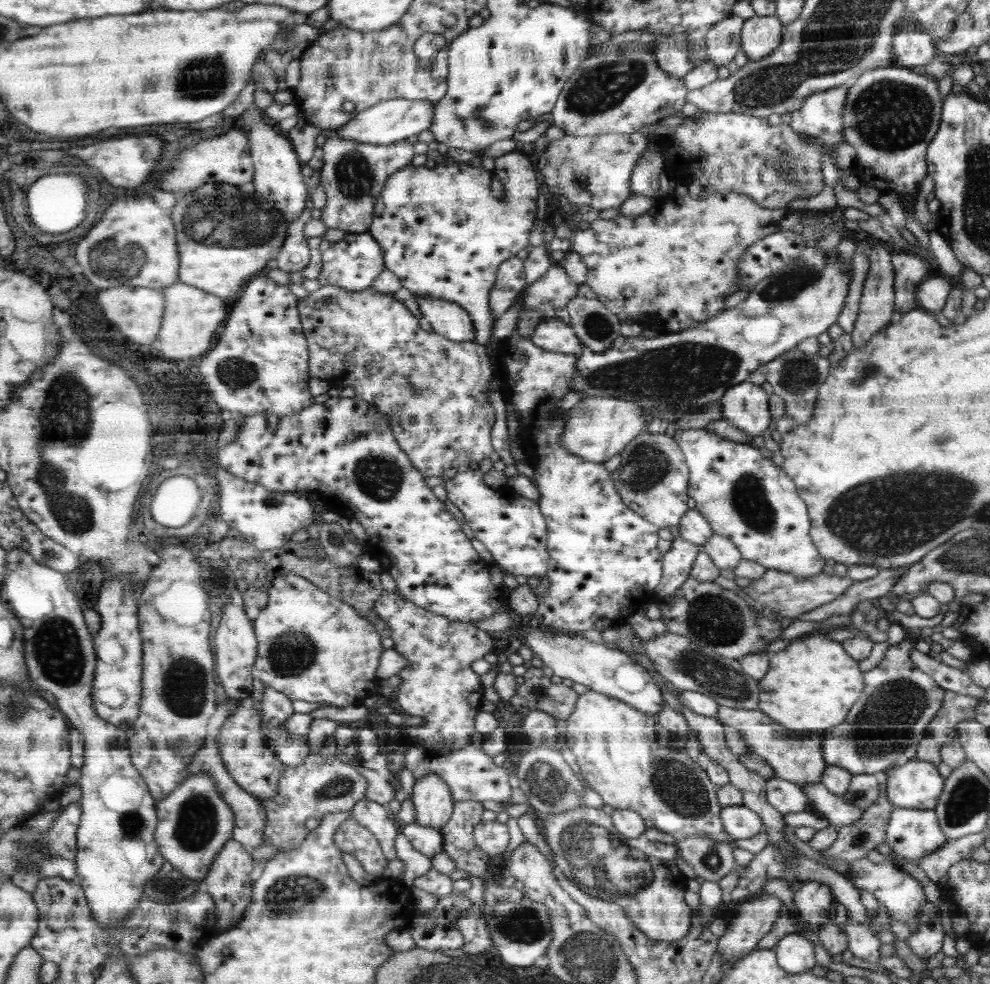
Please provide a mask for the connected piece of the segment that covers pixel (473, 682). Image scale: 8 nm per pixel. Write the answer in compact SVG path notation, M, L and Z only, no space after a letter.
M384 591L377 598L373 609L391 628L389 637L394 640L394 646L398 654L409 660L409 665L397 672L397 675L402 678L402 684L396 688L398 695L393 703L402 714L420 716L420 718L426 720L420 726L403 727L403 733L408 736L407 740L410 740L410 742L412 740L414 744L425 749L458 750L468 746L470 736L474 732L474 718L481 711L480 702L482 702L482 684L480 684L480 676L472 670L472 662L484 658L486 652L492 650L490 636L486 640L486 632L482 632L481 629L478 630L475 625L448 620L448 618L444 618L444 615L434 614L432 611L416 606L413 602L389 591Z

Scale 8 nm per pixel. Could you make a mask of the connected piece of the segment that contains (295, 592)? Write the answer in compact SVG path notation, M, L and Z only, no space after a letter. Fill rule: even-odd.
M296 574L278 576L270 586L270 598L255 620L258 638L258 656L255 677L266 688L285 694L291 701L324 702L337 707L350 704L362 705L364 698L377 693L376 671L380 656L384 652L380 634L370 619L364 618L352 607L324 591L316 588L306 578Z

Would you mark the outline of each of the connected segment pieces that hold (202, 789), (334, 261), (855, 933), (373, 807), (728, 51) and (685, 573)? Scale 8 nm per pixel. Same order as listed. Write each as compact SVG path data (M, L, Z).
M207 772L190 774L157 805L159 824L155 841L163 857L188 880L202 886L210 864L226 841L232 840L234 813L220 798L215 779Z
M347 232L344 238L331 243L327 250L321 252L321 255L323 266L317 278L321 286L336 284L344 290L366 290L374 284L376 278L386 268L383 247L369 232Z
M847 920L843 932L847 935L850 944L847 949L852 952L854 957L869 963L879 963L882 940L868 925Z
M364 798L352 808L352 818L373 832L384 856L390 860L397 857L394 841L400 834L404 834L404 829L400 830L400 822L394 821L394 813L390 812L386 804Z
M731 14L720 23L711 25L706 34L706 60L716 67L727 67L741 49L741 28L745 20Z
M674 538L671 550L663 555L663 574L655 592L660 597L674 594L690 577L700 548L684 539Z

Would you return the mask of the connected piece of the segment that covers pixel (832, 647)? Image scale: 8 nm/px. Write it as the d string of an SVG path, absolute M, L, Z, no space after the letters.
M814 635L808 638L798 639L790 643L779 652L771 654L769 669L762 680L757 682L760 692L758 709L772 719L786 726L791 732L810 732L810 736L819 735L824 738L822 732L828 728L834 728L842 724L849 710L864 689L864 678L859 669L859 661L854 660L842 646L841 642L834 641L824 635Z

